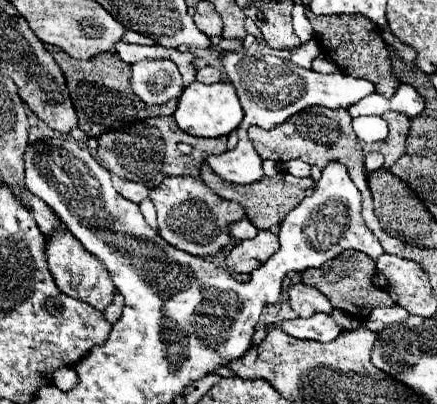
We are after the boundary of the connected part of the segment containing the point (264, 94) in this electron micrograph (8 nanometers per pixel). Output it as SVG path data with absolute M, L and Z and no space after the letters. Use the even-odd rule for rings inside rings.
M233 51L233 53L221 53L219 59L231 85L237 89L237 97L245 113L245 119L237 127L239 135L243 135L243 131L247 131L251 125L273 129L287 117L313 105L323 105L329 109L339 107L347 109L355 105L359 99L375 93L375 85L367 79L355 79L347 73L321 75L311 69L303 69L291 61L283 61L279 57L253 57L247 53Z

